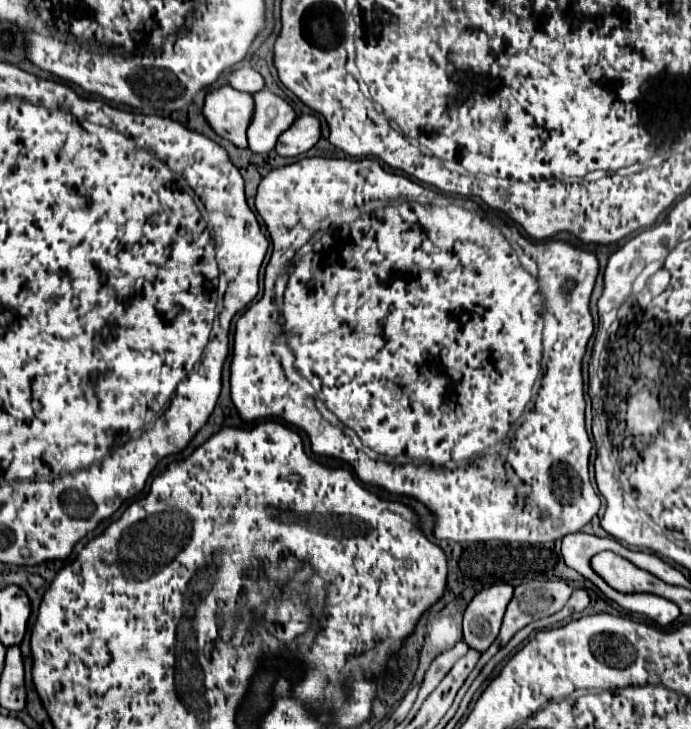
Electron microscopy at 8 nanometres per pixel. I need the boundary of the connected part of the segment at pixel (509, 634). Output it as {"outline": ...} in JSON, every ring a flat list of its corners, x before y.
{"outline":[[528,581,518,585,504,613,498,647,504,647,514,637,514,633,528,623,560,611,570,599,572,591,574,589,564,581]]}

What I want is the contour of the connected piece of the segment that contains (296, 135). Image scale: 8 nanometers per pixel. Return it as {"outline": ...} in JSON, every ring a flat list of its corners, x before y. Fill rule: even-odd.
{"outline":[[314,115,298,117,276,141,276,153,282,157,298,157,312,149,320,139,320,121]]}

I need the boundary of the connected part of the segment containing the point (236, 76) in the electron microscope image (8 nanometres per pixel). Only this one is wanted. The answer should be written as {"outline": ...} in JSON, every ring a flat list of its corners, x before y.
{"outline":[[242,67,228,75,228,85,232,85,238,91,244,91,244,93,256,93,256,91,264,89,264,79,256,69]]}

